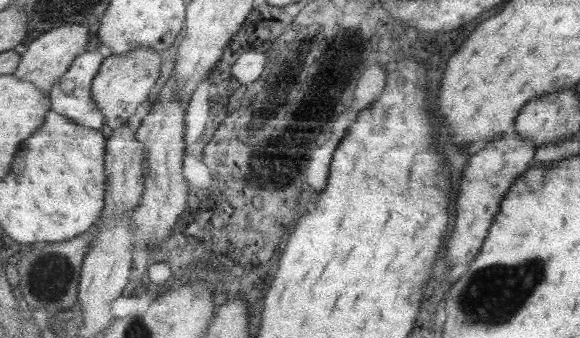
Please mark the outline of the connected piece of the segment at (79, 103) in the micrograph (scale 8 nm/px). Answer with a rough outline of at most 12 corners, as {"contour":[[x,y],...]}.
{"contour":[[82,53],[50,92],[54,112],[101,130],[93,97],[104,56]]}

